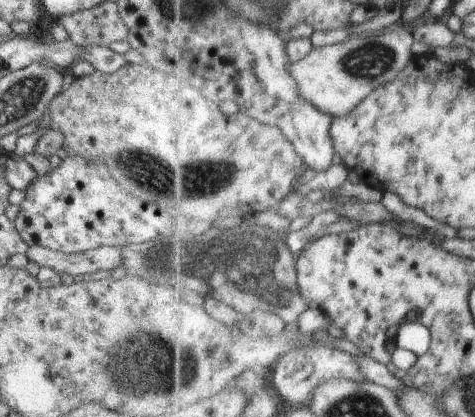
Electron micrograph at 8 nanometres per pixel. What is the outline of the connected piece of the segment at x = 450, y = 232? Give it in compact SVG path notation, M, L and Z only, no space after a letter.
M387 189L382 191L382 193L383 201L381 201L381 204L396 219L412 221L422 226L423 229L435 229L437 233L446 238L454 238L457 235L457 228L431 218L422 209L407 205L397 193L388 191Z

